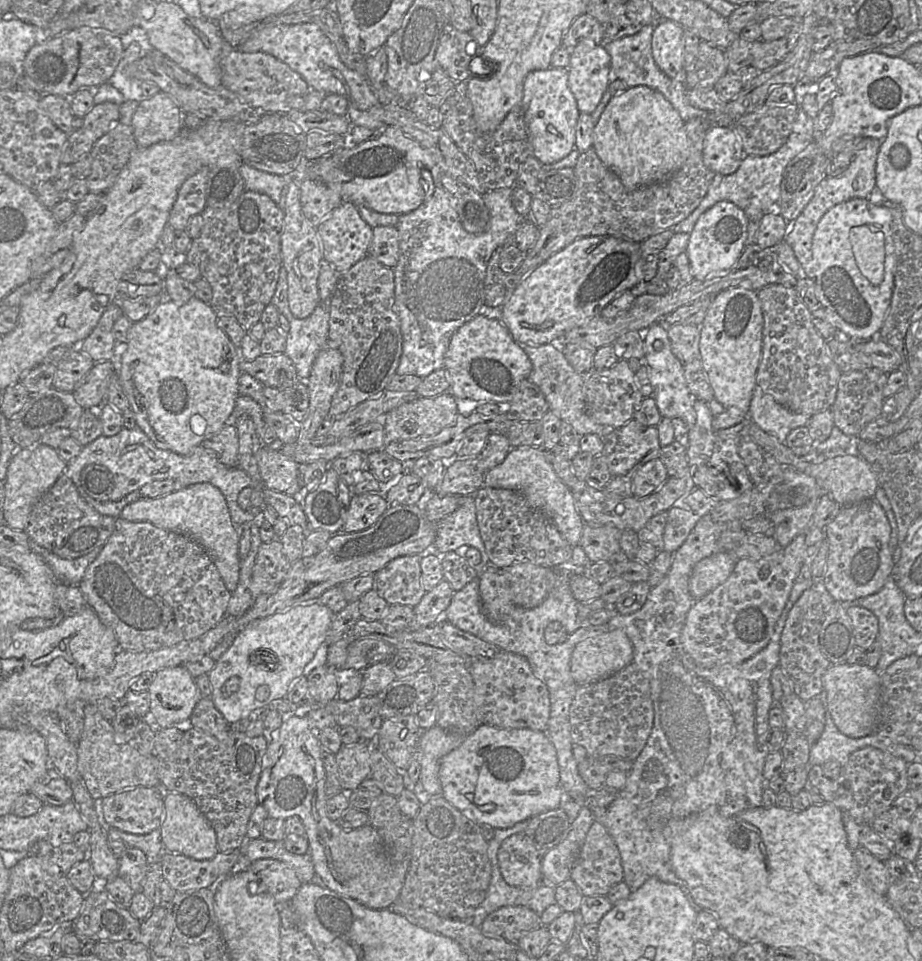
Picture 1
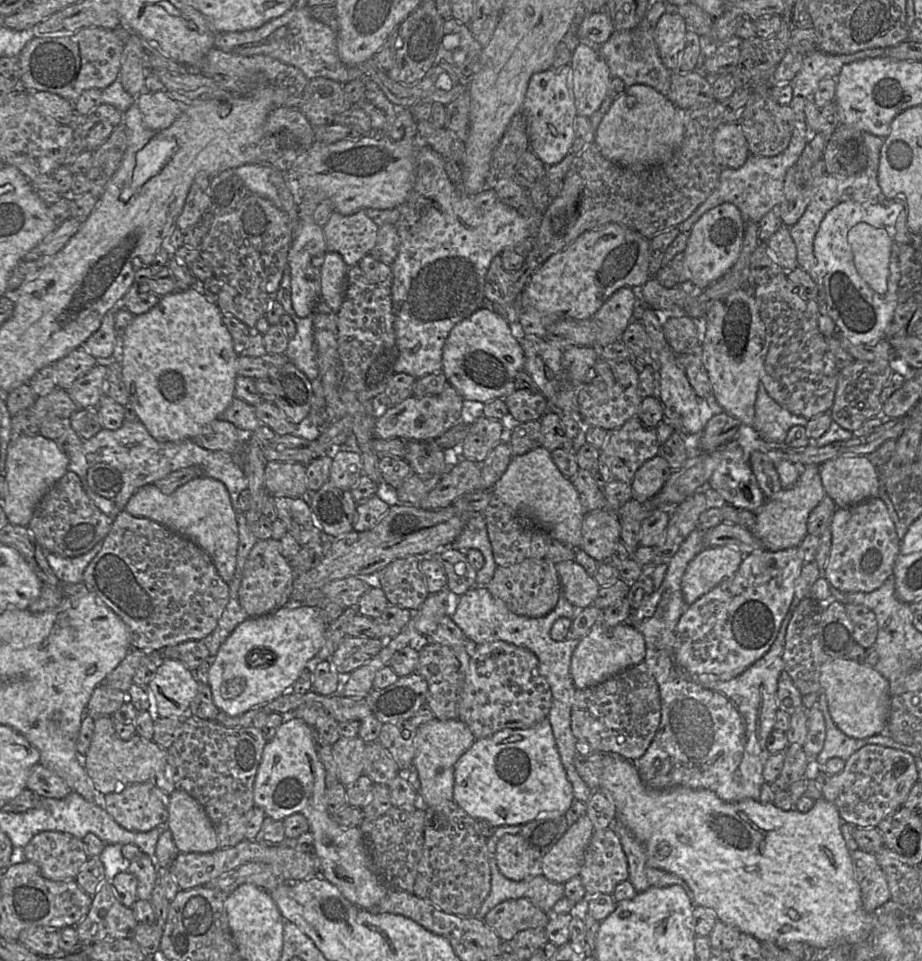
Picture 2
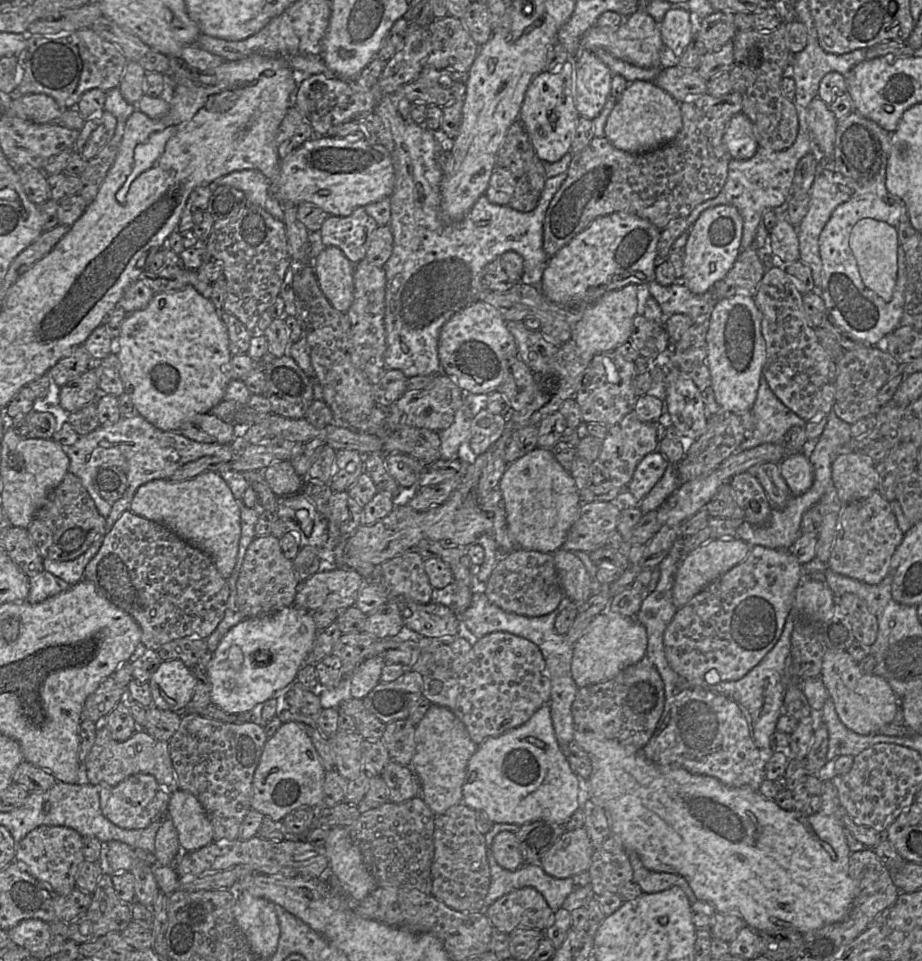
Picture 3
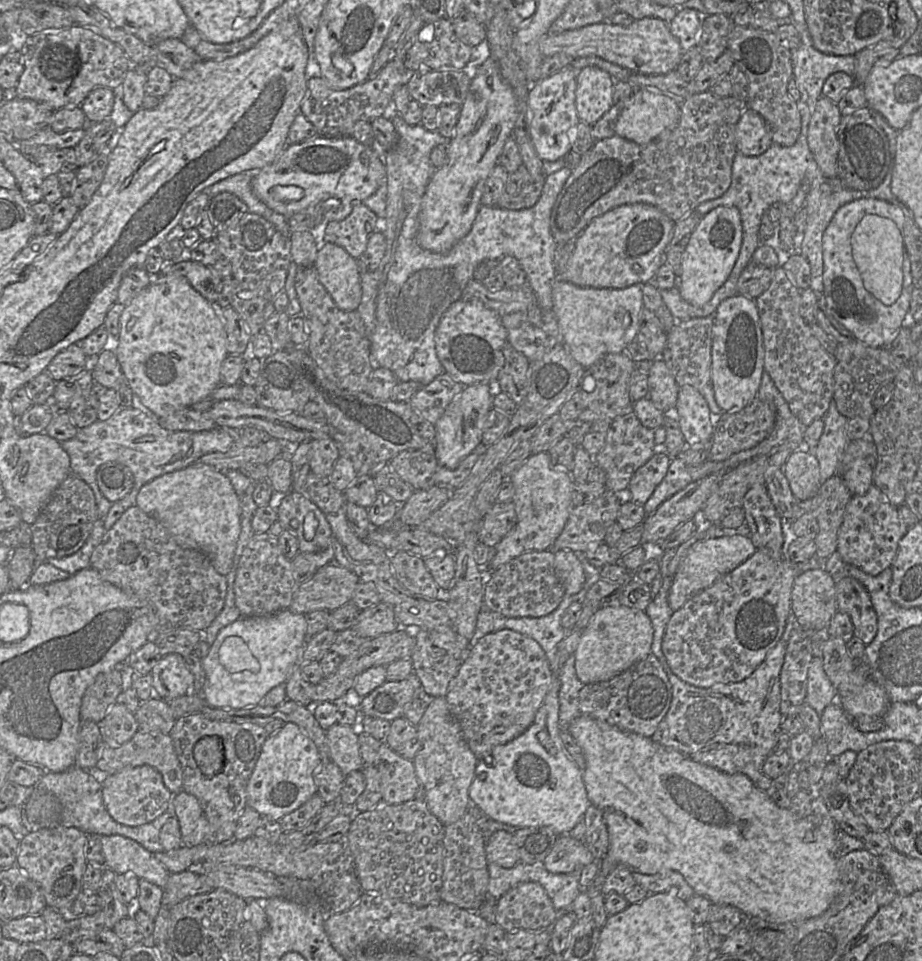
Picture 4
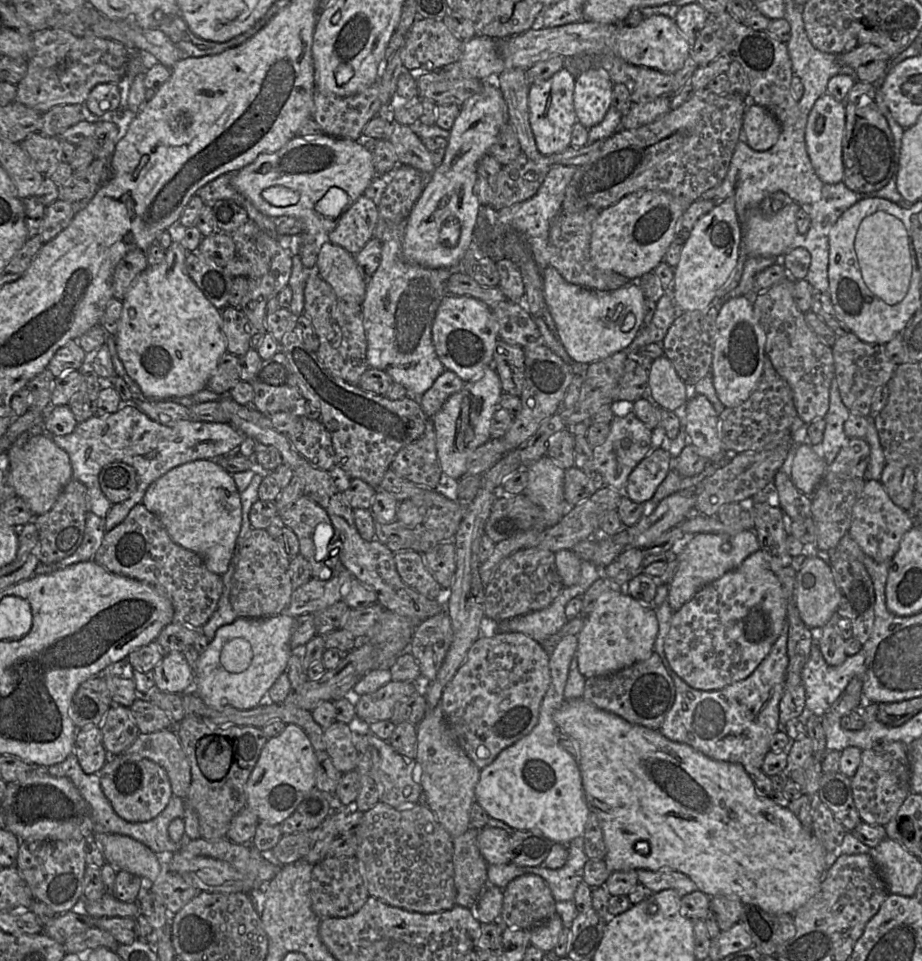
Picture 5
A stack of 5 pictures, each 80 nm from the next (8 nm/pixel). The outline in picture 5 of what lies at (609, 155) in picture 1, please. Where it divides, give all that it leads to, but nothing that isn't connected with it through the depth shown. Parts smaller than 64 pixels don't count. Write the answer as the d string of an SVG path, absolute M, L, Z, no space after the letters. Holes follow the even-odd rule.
M660 96L646 103L633 103L622 115L622 129L635 129L649 124L671 110L670 96Z

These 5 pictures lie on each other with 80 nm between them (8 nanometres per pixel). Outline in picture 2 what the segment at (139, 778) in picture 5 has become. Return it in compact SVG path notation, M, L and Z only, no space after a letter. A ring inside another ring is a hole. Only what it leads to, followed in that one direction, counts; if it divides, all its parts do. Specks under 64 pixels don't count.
M151 782L133 783L104 795L105 810L114 821L129 831L145 832L166 824L169 816L169 795Z

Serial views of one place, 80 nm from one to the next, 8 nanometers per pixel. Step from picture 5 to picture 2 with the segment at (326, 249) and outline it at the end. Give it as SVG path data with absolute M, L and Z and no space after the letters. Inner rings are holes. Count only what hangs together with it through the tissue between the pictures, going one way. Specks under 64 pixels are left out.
M326 252L320 267L322 300L337 313L344 299L349 267L337 252Z

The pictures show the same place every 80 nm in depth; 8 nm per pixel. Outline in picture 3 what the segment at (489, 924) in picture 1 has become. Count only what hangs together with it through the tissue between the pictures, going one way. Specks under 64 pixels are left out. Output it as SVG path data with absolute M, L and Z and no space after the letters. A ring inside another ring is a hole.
M533 887L502 896L485 912L493 928L508 935L519 928L546 931L554 915L543 895Z

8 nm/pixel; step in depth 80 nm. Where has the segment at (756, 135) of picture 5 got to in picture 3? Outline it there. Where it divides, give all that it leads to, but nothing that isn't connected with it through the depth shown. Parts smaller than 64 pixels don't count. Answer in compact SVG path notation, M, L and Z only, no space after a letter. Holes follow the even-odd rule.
M740 112L734 115L723 135L723 142L731 158L737 160L750 159L758 149L758 143L748 117Z

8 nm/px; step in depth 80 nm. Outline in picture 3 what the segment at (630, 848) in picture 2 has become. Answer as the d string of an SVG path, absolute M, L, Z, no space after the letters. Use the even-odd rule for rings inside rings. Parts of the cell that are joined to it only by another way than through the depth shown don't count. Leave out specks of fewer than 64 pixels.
M634 851L628 852L628 856L633 869L633 882L640 886L643 893L656 893L678 886L684 891L691 903L697 900L688 882L682 876L648 870Z

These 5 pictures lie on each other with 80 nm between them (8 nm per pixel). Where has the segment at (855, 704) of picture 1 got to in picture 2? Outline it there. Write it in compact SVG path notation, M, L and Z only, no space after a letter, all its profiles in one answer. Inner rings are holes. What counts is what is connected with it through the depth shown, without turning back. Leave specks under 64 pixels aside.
M847 658L828 659L821 667L820 686L832 720L845 735L865 739L886 734L890 711L889 681L875 668Z

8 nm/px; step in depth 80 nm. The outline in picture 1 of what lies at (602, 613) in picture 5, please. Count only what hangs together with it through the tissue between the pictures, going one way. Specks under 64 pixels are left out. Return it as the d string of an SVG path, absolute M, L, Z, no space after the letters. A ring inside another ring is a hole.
M621 629L580 642L570 659L570 671L578 686L587 686L619 672L633 661L633 646Z

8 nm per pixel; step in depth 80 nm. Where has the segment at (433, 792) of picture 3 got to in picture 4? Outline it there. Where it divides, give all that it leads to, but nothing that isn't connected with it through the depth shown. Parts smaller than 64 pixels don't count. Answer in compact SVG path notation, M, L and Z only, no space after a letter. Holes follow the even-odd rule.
M444 697L432 698L418 723L420 748L413 759L416 777L425 790L429 811L444 825L458 821L471 805L468 790L475 774L477 758L470 750Z

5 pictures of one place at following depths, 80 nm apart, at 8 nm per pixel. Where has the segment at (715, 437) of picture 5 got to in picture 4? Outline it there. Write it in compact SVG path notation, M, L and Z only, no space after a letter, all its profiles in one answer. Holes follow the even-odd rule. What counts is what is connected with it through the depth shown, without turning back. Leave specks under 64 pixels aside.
M691 385L680 386L675 409L686 442L692 445L712 439L715 417L696 388Z

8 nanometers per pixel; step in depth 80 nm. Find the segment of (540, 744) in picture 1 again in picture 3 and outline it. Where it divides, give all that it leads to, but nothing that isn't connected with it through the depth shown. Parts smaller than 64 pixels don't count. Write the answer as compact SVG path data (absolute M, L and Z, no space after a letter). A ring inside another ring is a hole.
M548 702L537 709L526 723L499 736L487 738L477 746L467 764L462 787L462 803L475 811L482 811L493 823L524 825L537 820L546 820L565 825L579 806L578 792L579 777L572 770L565 753L558 745ZM527 737L544 742L544 748L532 744Z

